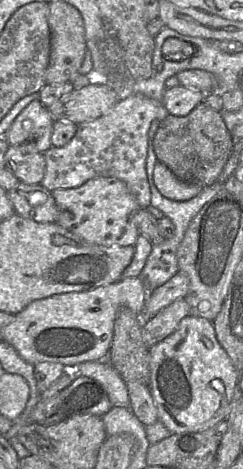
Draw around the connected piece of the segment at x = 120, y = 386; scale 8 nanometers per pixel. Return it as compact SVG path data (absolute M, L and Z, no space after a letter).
M107 360L85 361L85 362L79 363L75 367L65 367L65 368L73 368L77 374L87 376L87 377L90 377L96 380L104 388L113 406L121 406L121 407L130 408L130 399L129 399L129 394L128 394L127 387L126 387L126 383Z

